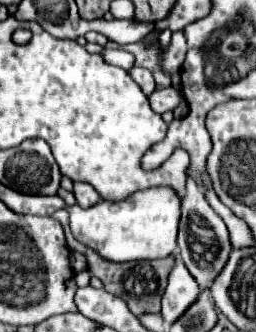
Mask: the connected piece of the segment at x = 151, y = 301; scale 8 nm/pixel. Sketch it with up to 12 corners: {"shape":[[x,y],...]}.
{"shape":[[177,255],[87,267],[135,315],[159,313]]}

